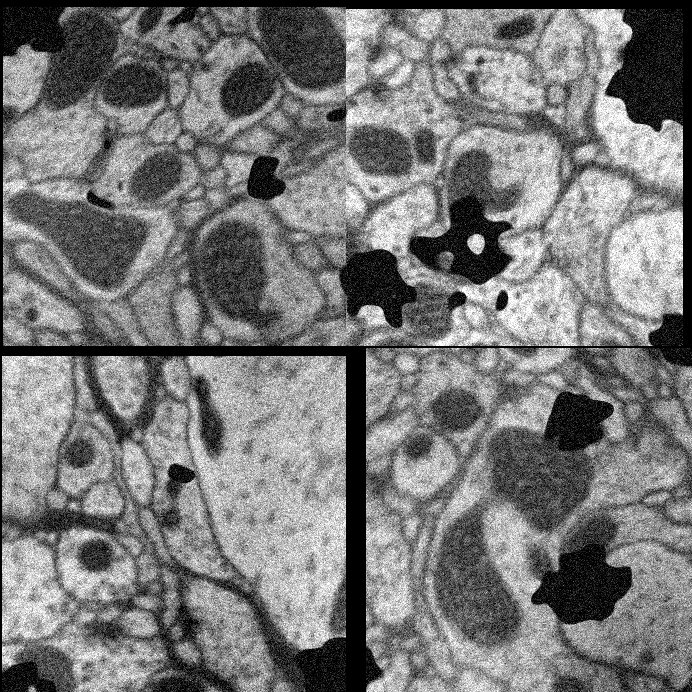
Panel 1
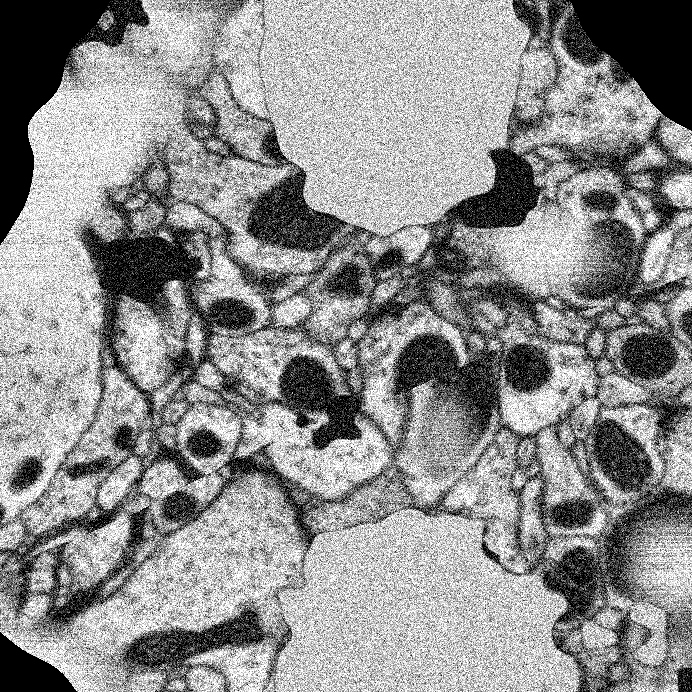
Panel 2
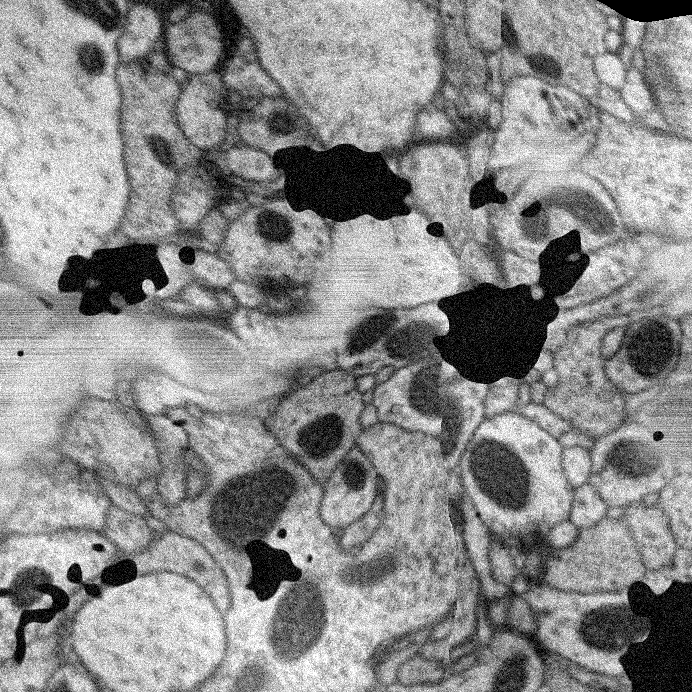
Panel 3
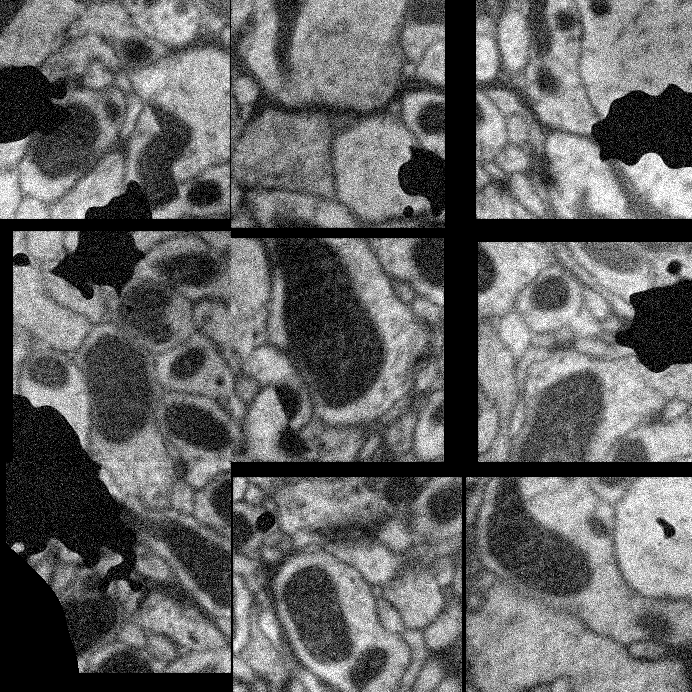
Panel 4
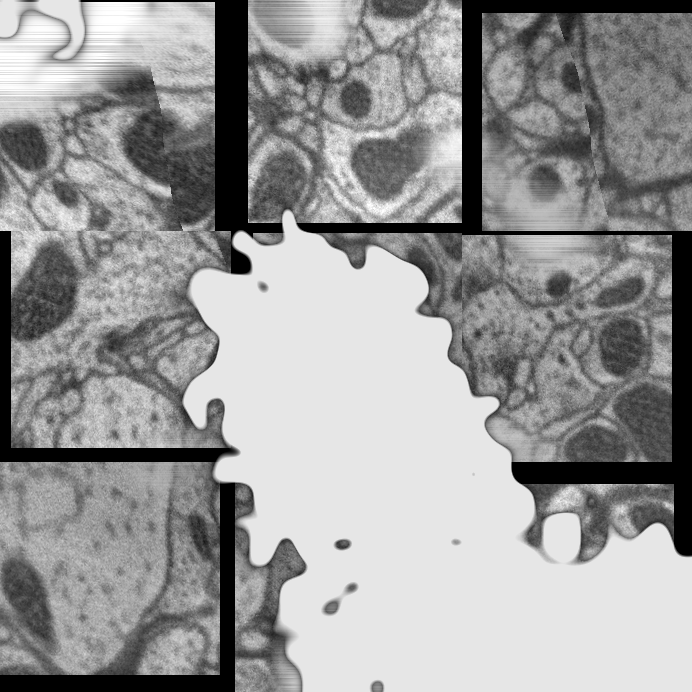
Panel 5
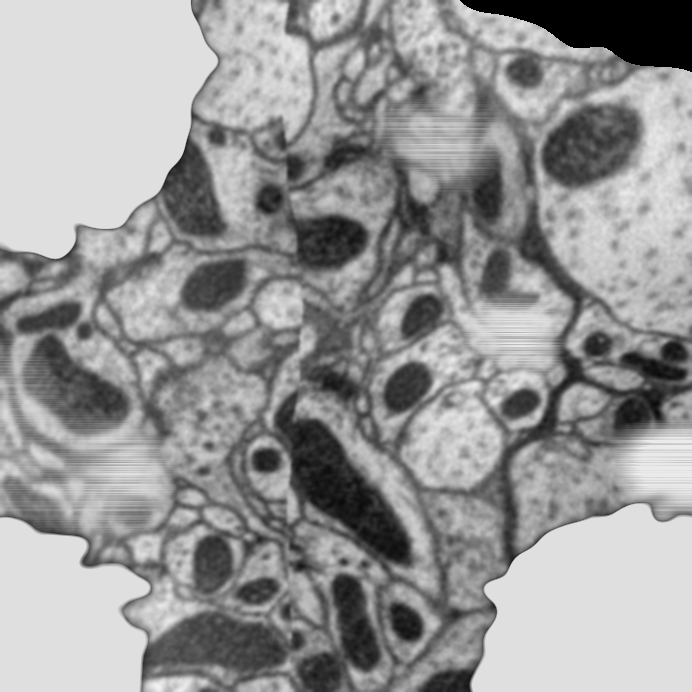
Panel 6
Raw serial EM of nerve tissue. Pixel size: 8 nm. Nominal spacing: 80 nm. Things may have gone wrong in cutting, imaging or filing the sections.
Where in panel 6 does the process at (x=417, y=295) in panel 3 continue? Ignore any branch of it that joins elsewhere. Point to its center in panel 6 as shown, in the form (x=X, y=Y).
(x=448, y=446)

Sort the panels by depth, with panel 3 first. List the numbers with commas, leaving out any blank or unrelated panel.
3, 5, 1, 2, 4, 6

